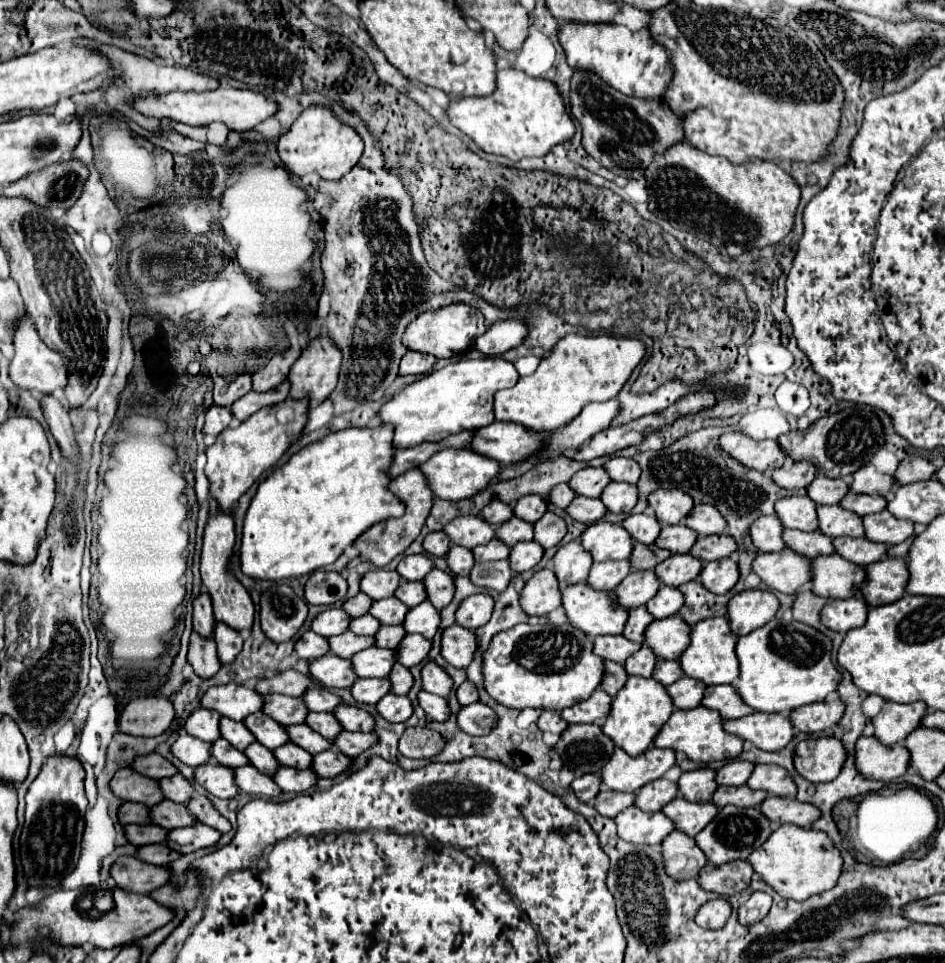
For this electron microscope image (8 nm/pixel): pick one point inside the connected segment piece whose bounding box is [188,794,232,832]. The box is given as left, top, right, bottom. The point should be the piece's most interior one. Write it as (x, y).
(200, 806)

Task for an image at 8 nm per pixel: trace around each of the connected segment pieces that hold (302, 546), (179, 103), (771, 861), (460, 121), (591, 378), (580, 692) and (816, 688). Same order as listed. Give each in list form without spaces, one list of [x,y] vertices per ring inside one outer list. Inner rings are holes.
[[[378,426],[374,430],[340,430],[296,452],[286,464],[276,468],[264,482],[258,484],[254,498],[250,500],[242,526],[240,570],[254,580],[272,582],[312,574],[332,564],[368,526],[402,516],[404,504],[388,492],[390,478],[386,476],[386,470],[392,462],[392,454],[392,426]]]
[[[222,84],[220,88],[206,90],[206,92],[172,92],[164,96],[152,94],[144,98],[134,96],[130,104],[146,118],[160,118],[160,120],[170,118],[170,120],[184,122],[190,126],[206,126],[210,122],[222,122],[230,130],[236,130],[236,132],[252,130],[256,124],[260,124],[262,120],[270,118],[276,112],[276,102],[266,98],[264,94],[254,92],[254,90],[230,88],[228,84]]]
[[[792,824],[776,828],[772,836],[748,856],[748,862],[768,886],[772,886],[782,898],[792,900],[806,900],[814,894],[832,890],[832,884],[838,882],[840,870],[844,866],[842,854],[828,838],[828,834],[824,834],[822,830]]]
[[[512,68],[500,70],[496,82],[498,86],[492,96],[456,98],[446,112],[450,122],[468,134],[484,152],[506,156],[514,162],[528,156],[542,158],[552,146],[568,142],[576,134],[576,124],[566,112],[564,98],[554,82],[532,78]]]
[[[568,334],[552,348],[534,374],[518,380],[516,386],[494,394],[494,416],[502,422],[516,422],[532,432],[552,432],[574,420],[590,402],[614,398],[644,356],[644,342],[614,336]]]
[[[516,624],[510,630],[498,632],[490,648],[484,652],[484,686],[488,694],[516,710],[524,708],[538,708],[538,710],[564,710],[576,702],[588,700],[592,692],[600,686],[604,678],[604,660],[600,660],[596,654],[592,654],[592,640],[582,630],[576,630],[576,626],[568,624]]]
[[[774,618],[766,626],[742,636],[736,644],[736,654],[740,660],[740,676],[734,684],[742,700],[756,708],[774,708],[758,712],[784,712],[794,710],[804,704],[814,704],[824,700],[830,692],[836,692],[840,684],[840,670],[832,664],[832,640],[820,630],[796,622],[784,622],[784,656],[776,652],[772,644],[772,632],[780,626],[780,620]],[[780,704],[780,706],[778,706]]]

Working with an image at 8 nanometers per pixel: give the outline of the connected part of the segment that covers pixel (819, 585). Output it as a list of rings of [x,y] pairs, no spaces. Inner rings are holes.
[[[838,554],[814,558],[812,572],[812,590],[824,598],[850,598],[860,590],[860,582],[866,578],[866,570],[862,566],[856,566]]]

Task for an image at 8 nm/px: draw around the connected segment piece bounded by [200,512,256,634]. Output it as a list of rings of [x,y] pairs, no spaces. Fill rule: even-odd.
[[[216,512],[214,520],[208,520],[204,530],[204,546],[202,546],[202,562],[200,562],[200,574],[202,582],[208,588],[208,594],[214,604],[214,618],[216,622],[224,622],[226,626],[248,634],[252,632],[254,624],[254,602],[250,594],[244,590],[244,586],[234,578],[234,574],[228,570],[228,560],[234,546],[234,520],[230,512]]]

